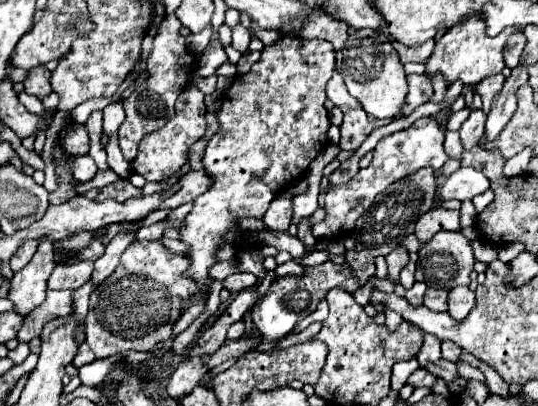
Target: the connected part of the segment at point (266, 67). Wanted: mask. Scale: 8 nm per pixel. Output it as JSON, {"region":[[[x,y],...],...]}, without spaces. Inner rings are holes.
{"region":[[[285,37],[273,45],[267,45],[261,51],[261,59],[251,67],[247,75],[237,75],[237,83],[223,93],[223,105],[217,113],[219,131],[209,139],[203,153],[203,169],[211,177],[211,187],[193,201],[193,209],[183,219],[183,227],[179,229],[181,243],[187,245],[189,267],[183,275],[191,277],[197,283],[197,291],[183,301],[181,313],[185,313],[193,305],[207,305],[209,289],[203,293],[203,287],[211,287],[209,269],[217,263],[217,247],[225,241],[225,235],[237,227],[237,221],[243,217],[261,219],[269,207],[269,203],[279,195],[287,181],[297,181],[311,165],[311,161],[321,153],[323,145],[327,145],[327,129],[329,115],[325,109],[325,85],[331,79],[335,69],[335,49],[331,43],[321,39],[297,39]]]}

